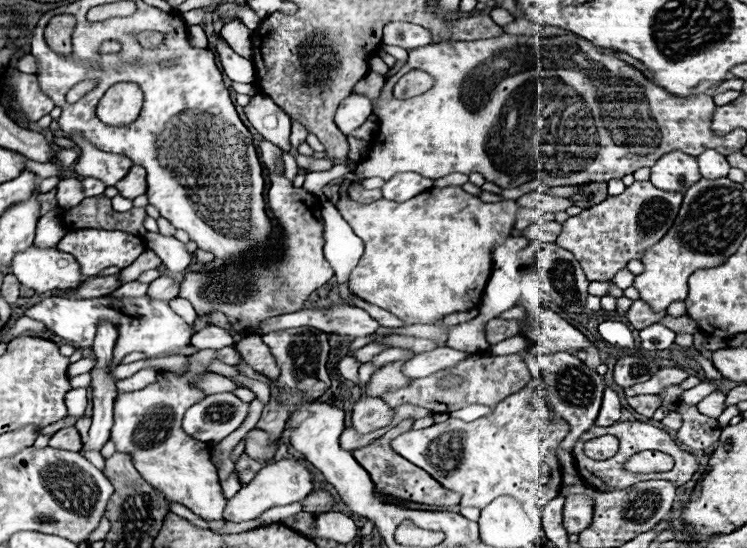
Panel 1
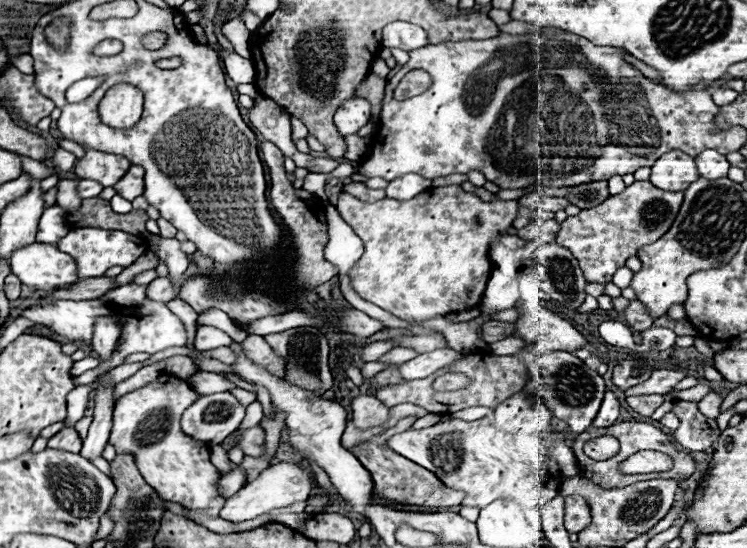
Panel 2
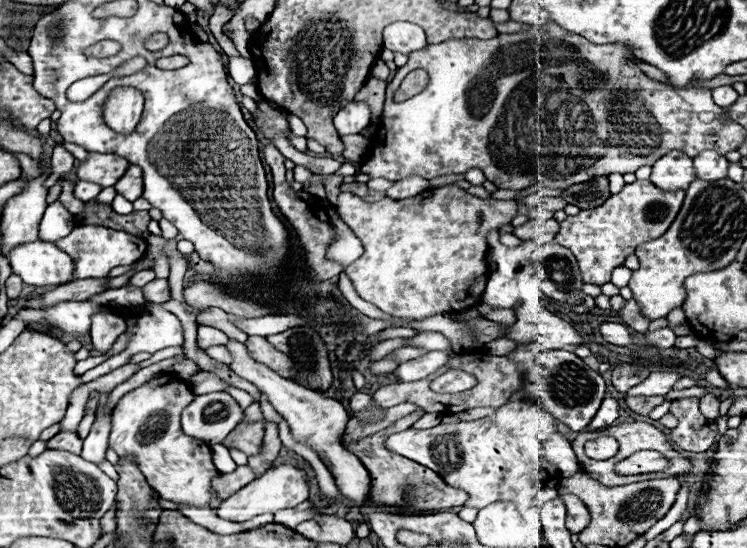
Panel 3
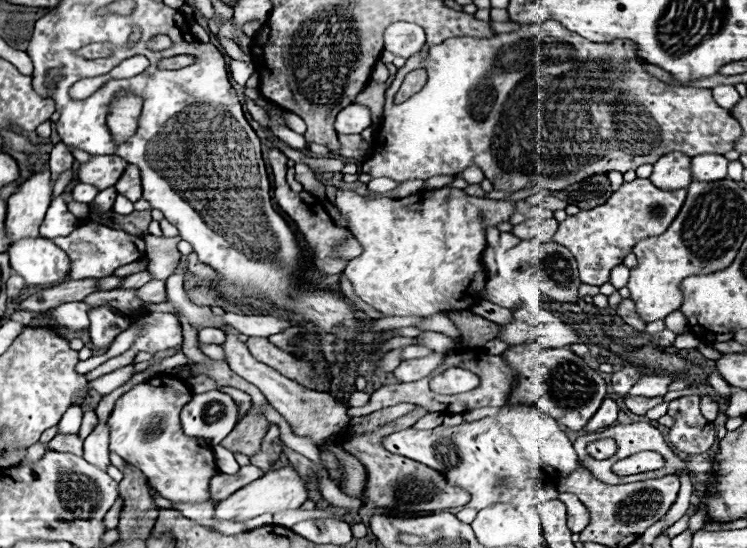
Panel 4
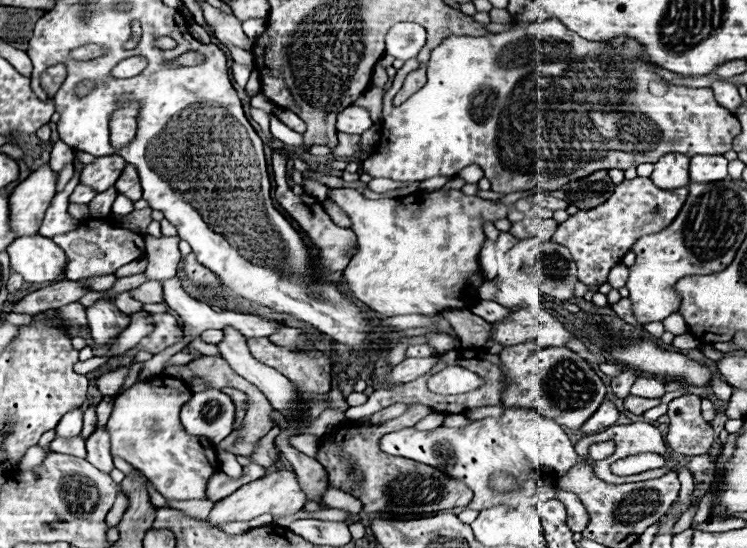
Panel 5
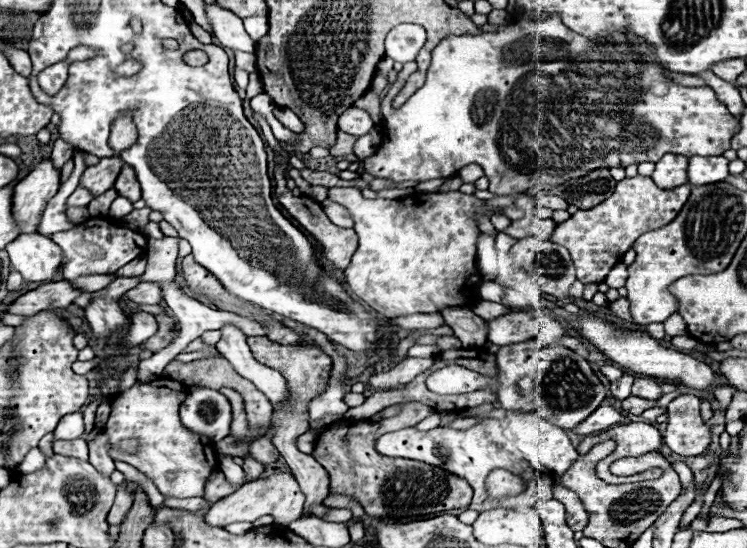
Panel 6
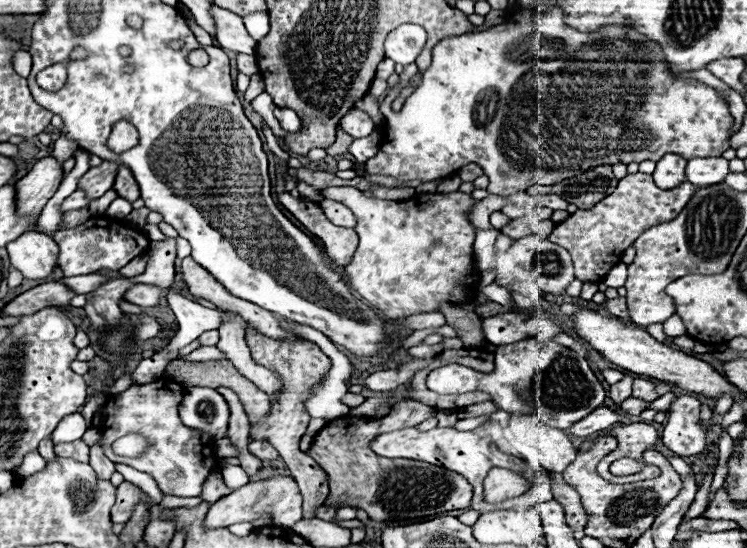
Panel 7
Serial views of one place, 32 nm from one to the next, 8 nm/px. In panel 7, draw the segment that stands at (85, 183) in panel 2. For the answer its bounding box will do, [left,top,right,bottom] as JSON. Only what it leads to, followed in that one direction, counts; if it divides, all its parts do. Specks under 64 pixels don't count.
[60,190,88,212]

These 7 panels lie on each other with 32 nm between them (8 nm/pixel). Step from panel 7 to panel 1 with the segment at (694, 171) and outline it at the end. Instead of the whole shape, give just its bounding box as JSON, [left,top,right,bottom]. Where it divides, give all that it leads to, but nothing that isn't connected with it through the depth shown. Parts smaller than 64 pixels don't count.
[698,150,730,180]

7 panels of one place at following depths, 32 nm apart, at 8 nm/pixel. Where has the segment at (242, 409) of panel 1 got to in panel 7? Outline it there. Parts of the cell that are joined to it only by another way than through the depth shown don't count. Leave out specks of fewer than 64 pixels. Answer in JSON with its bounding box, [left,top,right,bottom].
[178,386,228,440]

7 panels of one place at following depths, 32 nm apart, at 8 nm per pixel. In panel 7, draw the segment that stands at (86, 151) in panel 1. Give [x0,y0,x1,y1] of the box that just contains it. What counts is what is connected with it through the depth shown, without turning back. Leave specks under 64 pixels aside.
[78,162,120,200]

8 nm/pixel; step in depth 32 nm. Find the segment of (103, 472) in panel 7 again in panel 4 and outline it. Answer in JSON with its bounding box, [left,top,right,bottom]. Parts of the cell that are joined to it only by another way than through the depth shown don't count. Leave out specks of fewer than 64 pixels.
[84,424,110,470]

